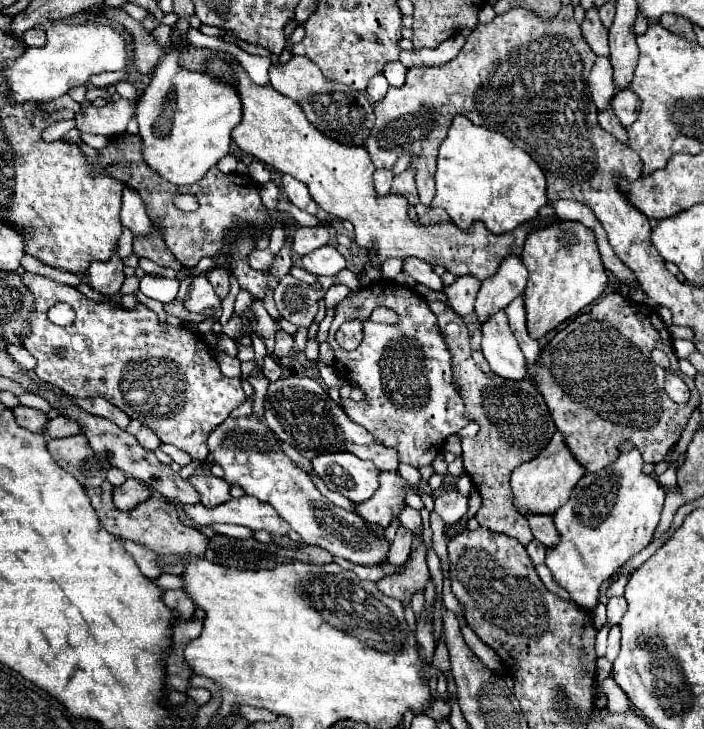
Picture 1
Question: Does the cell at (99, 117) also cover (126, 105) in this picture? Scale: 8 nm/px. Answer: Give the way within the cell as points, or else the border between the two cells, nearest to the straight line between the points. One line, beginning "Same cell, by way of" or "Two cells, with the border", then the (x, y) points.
Same cell, by way of (115, 119)

